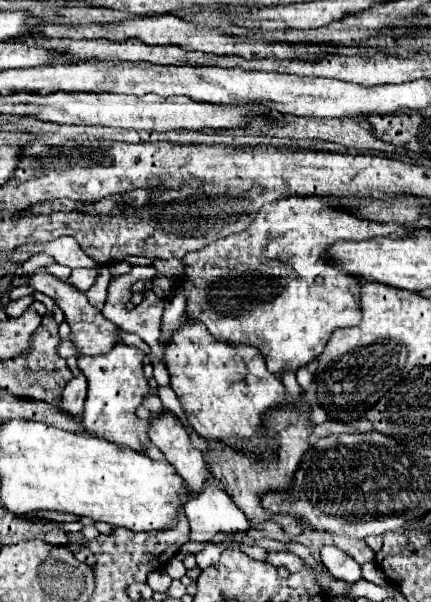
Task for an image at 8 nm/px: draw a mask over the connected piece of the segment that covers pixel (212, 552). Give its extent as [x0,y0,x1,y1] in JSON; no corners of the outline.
[195,545,221,569]

